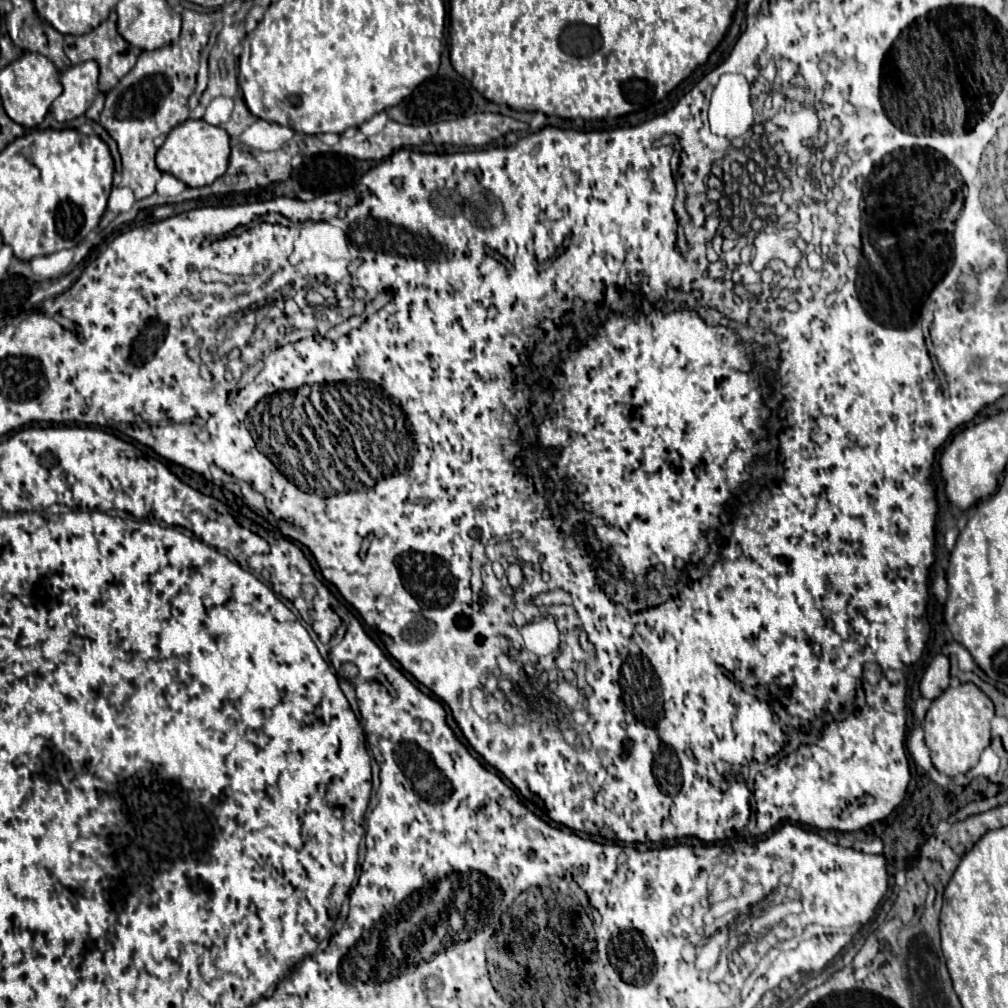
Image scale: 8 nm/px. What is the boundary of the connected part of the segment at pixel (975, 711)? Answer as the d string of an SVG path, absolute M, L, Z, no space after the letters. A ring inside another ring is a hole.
M966 682L956 688L948 688L938 696L924 720L924 740L930 748L930 756L934 766L946 774L966 774L976 766L982 750L990 746L990 722L994 718L994 704L976 688L976 684Z

